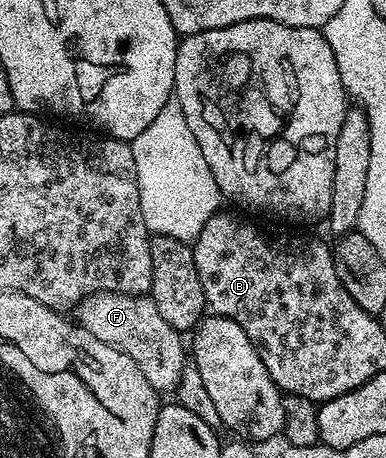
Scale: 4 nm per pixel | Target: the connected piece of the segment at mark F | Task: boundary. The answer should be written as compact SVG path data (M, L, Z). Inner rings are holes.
M99 289L97 293L84 294L75 306L75 313L80 328L90 331L94 339L102 339L102 343L110 343L110 347L130 355L157 393L167 394L167 389L168 392L175 390L180 384L186 364L186 341L180 338L183 337L181 330L172 329L170 323L162 319L151 296Z

